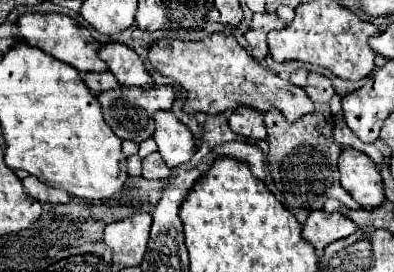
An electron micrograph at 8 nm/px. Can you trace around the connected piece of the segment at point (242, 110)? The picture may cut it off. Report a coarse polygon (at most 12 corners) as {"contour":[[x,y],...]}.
{"contour":[[248,106],[230,114],[232,132],[266,138],[262,114]]}

